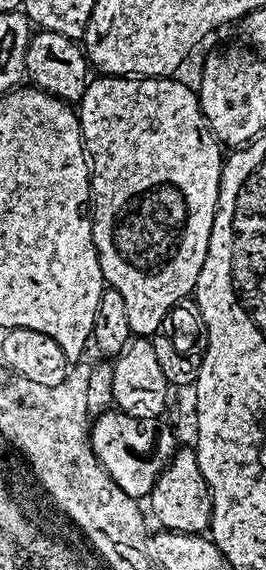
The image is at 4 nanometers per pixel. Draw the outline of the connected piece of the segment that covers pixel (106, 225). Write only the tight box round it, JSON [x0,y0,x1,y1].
[78,75,222,339]

